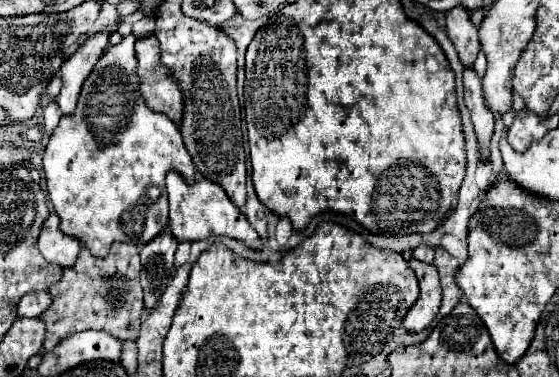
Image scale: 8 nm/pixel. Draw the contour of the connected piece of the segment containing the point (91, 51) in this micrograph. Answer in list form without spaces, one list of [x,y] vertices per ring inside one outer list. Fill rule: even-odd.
[[[121,18],[113,26],[107,26],[101,32],[91,34],[79,46],[79,50],[61,66],[63,88],[61,88],[59,96],[57,96],[57,104],[59,104],[63,115],[72,114],[75,110],[81,86],[89,78],[95,64],[99,62],[101,52],[107,50],[109,36],[117,30],[119,22],[121,22]]]

